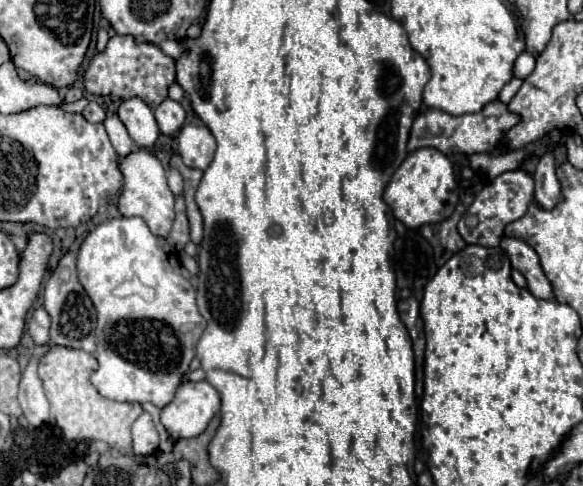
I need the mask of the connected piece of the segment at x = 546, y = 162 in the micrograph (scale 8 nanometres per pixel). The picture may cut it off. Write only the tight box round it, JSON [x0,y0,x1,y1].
[535,153,561,209]

